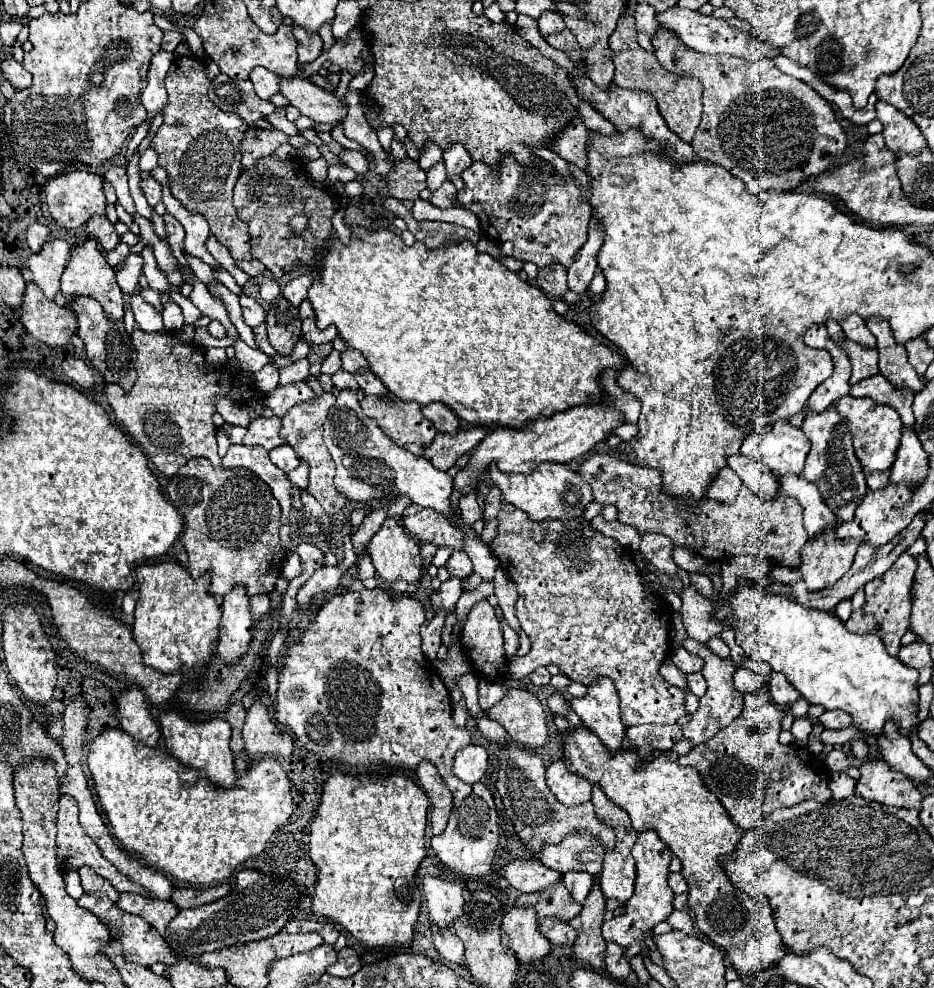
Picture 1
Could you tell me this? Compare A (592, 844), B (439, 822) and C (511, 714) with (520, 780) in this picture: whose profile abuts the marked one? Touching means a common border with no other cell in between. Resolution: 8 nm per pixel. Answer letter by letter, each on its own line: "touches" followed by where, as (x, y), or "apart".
A: touches (571, 832)
B: apart
C: touches (521, 746)

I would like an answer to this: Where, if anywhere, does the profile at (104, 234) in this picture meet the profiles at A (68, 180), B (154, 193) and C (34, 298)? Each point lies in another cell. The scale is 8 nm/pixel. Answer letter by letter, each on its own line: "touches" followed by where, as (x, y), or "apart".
A: touches (92, 216)
B: apart
C: apart

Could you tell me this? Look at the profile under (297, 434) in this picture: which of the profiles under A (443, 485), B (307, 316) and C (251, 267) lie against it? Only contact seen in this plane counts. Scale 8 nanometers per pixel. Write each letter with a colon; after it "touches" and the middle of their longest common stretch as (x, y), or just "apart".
A: touches (330, 454)
B: apart
C: apart

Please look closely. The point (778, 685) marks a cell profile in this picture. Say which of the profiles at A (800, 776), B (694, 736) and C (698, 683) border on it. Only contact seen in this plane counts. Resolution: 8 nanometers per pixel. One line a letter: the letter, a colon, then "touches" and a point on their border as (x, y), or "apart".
A: touches (773, 700)
B: apart
C: apart

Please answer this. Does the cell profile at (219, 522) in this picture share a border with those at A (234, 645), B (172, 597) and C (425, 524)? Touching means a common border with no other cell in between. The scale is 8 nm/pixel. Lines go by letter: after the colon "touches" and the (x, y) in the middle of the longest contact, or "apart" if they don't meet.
A: touches (235, 586)
B: touches (201, 576)
C: apart

